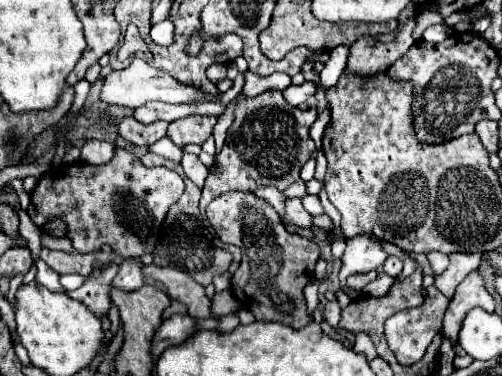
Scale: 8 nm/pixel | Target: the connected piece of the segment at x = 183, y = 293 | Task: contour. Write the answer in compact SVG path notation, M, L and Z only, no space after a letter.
M143 265L143 275L151 277L167 287L171 299L177 299L187 305L189 315L195 319L207 319L211 315L211 301L207 299L203 287L195 283L183 271L173 267L157 267L157 265Z

